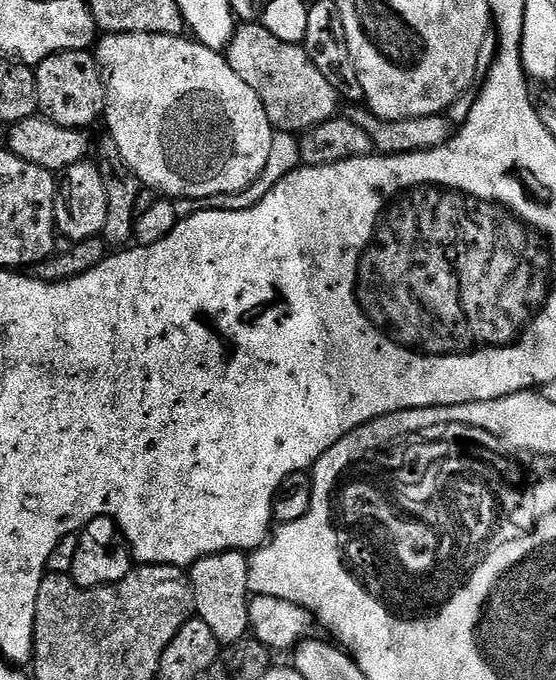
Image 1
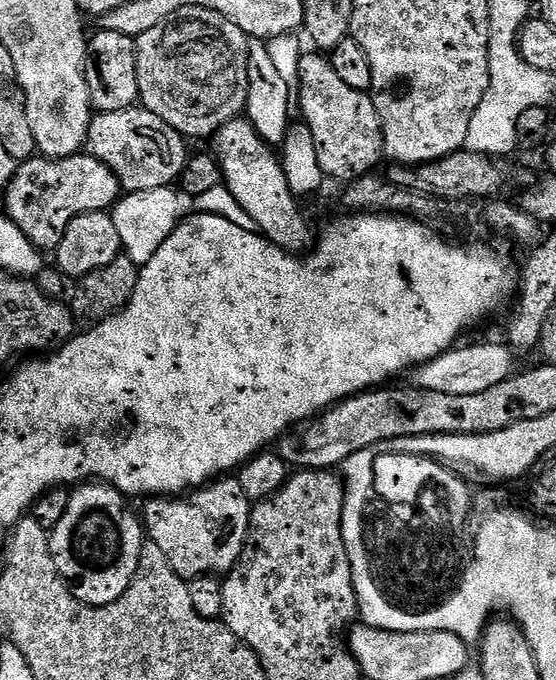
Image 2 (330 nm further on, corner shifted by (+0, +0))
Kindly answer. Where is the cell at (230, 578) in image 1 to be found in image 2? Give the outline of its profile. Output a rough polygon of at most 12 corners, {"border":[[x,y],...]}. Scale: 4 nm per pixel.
{"border":[[237,477],[145,501],[147,539],[187,581],[232,571],[253,501]]}

